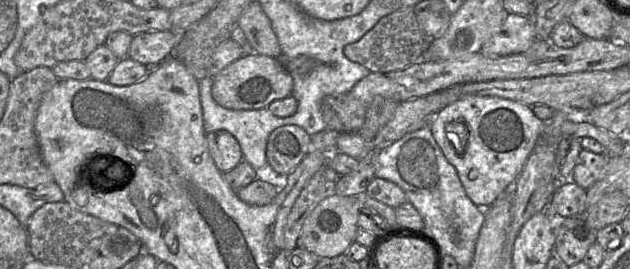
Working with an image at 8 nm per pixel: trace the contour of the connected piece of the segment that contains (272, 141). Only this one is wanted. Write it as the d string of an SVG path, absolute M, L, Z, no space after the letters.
M297 125L276 128L268 137L266 157L280 176L290 174L309 153L311 136Z

